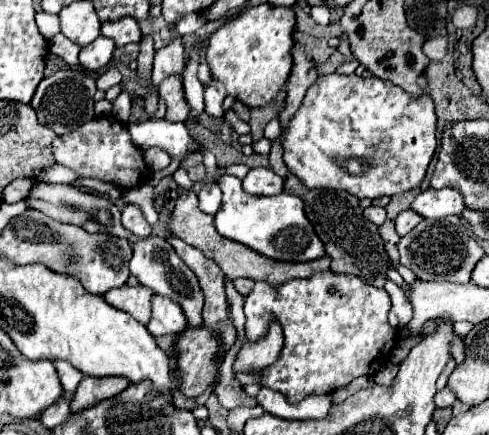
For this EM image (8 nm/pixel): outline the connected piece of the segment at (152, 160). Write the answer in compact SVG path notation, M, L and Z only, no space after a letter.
M148 148L148 150L144 152L144 156L146 156L146 164L148 164L154 172L164 170L164 168L168 168L168 166L172 164L172 156L170 156L168 152L164 152L162 148Z

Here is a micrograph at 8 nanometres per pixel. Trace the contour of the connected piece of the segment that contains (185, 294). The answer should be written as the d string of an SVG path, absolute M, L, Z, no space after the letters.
M148 236L144 240L138 240L134 244L134 256L130 260L130 274L140 280L142 286L148 286L154 294L166 296L174 302L178 302L188 318L190 328L200 328L202 326L202 306L204 306L204 294L200 290L196 274L180 260L176 250L172 250L170 242L160 236Z

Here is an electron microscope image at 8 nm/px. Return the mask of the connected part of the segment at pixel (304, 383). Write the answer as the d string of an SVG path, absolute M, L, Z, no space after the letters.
M314 274L306 280L286 282L278 290L256 282L244 304L248 338L258 340L274 316L282 324L286 340L280 360L260 372L262 386L298 402L306 394L334 392L358 376L374 376L396 344L396 330L388 326L388 310L386 290L346 274Z

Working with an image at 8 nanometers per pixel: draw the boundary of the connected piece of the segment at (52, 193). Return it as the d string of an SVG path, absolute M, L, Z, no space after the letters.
M38 184L36 188L32 188L30 196L26 198L26 204L30 208L44 212L46 216L50 216L54 220L60 220L66 224L76 224L76 226L84 228L86 232L104 232L104 234L112 234L118 238L126 238L126 240L132 238L132 234L128 234L128 230L124 230L124 226L120 222L120 210L116 204L112 204L104 196L82 192L68 184Z

